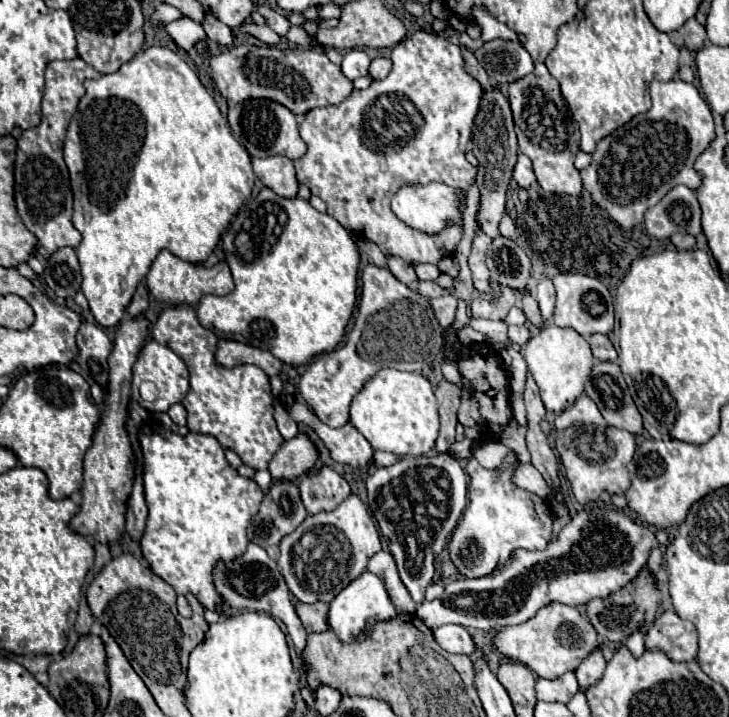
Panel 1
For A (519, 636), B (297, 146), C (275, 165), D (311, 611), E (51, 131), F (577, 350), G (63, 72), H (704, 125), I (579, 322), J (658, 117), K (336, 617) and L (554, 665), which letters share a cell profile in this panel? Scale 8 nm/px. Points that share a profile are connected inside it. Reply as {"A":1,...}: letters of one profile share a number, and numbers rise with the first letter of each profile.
{"A":1,"B":2,"C":3,"D":4,"E":5,"F":6,"G":5,"H":7,"I":8,"J":7,"K":9,"L":1}

